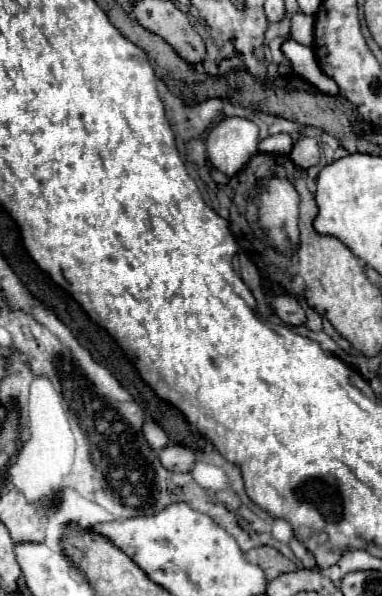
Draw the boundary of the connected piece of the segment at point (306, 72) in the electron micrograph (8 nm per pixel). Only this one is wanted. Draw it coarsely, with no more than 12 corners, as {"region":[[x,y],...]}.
{"region":[[288,39],[282,45],[294,73],[322,93],[338,95],[338,85],[316,63],[314,51]]}

